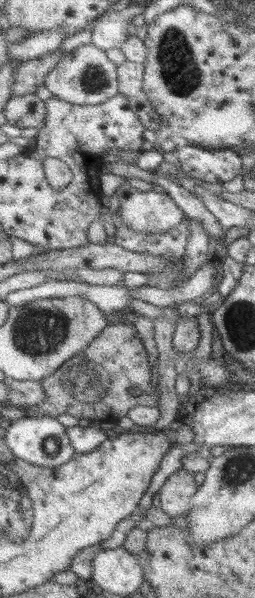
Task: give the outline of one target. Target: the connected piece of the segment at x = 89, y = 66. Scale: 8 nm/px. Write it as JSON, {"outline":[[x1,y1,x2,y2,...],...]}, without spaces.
{"outline":[[93,42,76,48,64,55,58,66,48,75,46,87,55,98,82,106,101,105,120,93,120,75,118,63,114,63,108,53]]}

